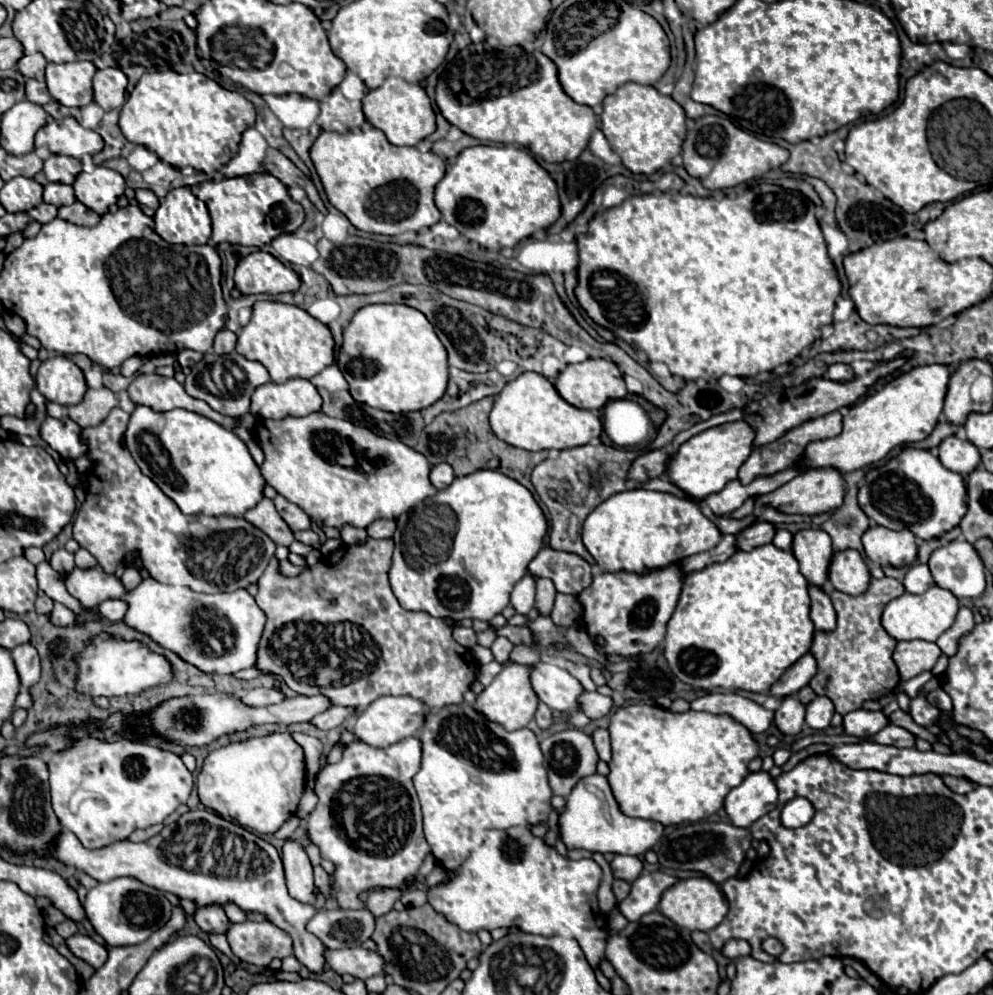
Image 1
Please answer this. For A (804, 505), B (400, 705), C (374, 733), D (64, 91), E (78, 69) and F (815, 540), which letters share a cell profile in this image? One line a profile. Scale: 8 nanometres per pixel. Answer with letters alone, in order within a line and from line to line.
A
B C
D E
F

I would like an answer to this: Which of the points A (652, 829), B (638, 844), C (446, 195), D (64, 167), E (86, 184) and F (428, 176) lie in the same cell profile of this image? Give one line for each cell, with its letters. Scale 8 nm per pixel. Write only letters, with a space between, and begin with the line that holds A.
A B
C
D
E
F

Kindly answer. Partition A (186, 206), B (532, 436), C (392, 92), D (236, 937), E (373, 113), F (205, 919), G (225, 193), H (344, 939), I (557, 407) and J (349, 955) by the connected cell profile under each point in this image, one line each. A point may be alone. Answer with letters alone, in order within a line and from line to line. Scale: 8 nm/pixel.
A
B I
C E
D
F
G
H
J

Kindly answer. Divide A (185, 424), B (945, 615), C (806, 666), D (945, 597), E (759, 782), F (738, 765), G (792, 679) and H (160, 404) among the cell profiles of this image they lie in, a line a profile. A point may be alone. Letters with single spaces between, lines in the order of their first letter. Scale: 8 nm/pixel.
A
B D
C G
E
F
H

